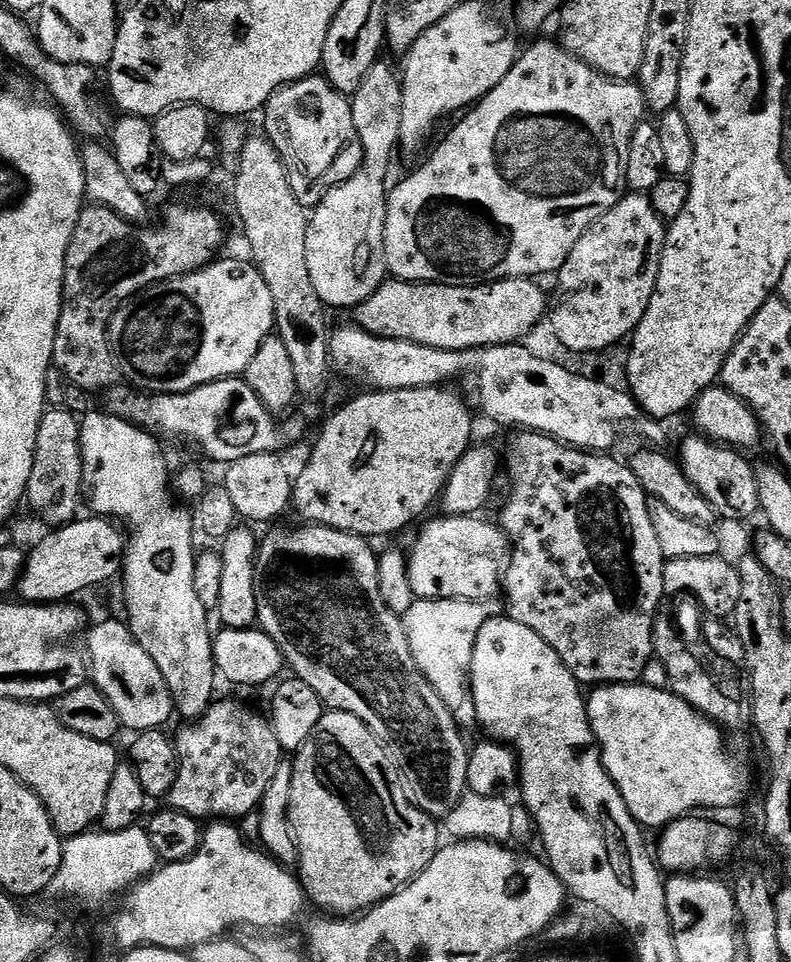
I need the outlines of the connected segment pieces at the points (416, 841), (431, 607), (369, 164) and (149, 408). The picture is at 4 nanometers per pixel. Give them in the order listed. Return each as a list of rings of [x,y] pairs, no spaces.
[[[325,711],[324,716],[318,722],[318,726],[314,726],[314,734],[310,734],[310,738],[295,753],[294,763],[292,764],[292,789],[290,790],[288,817],[292,823],[292,834],[296,838],[298,854],[300,855],[298,879],[305,897],[311,903],[313,900],[324,911],[321,913],[331,914],[336,918],[355,917],[357,914],[373,908],[376,904],[380,904],[386,898],[390,898],[401,888],[405,888],[419,872],[426,870],[426,866],[436,857],[442,844],[442,839],[440,840],[441,829],[436,829],[437,821],[426,815],[422,810],[418,810],[418,806],[414,806],[410,802],[410,798],[404,789],[404,781],[390,755],[389,749],[377,740],[375,734],[357,716],[349,712]]]
[[[418,598],[402,618],[415,662],[442,702],[453,712],[459,712],[468,702],[474,642],[478,631],[488,620],[496,619],[503,612],[503,603],[496,598],[486,601]]]
[[[385,62],[370,66],[362,86],[351,93],[354,130],[362,142],[364,161],[349,180],[332,188],[311,209],[306,230],[306,266],[325,307],[354,310],[388,278],[386,264],[386,210],[388,209],[388,171],[392,155],[400,148],[402,134],[401,77]]]
[[[242,378],[215,380],[173,396],[120,391],[109,391],[106,396],[107,411],[113,416],[130,420],[147,432],[161,437],[169,436],[172,440],[197,444],[210,459],[217,460],[221,466],[232,464],[238,458],[246,458],[250,454],[280,454],[288,444],[287,434],[276,425],[277,417]]]

